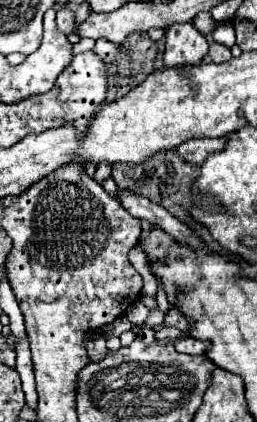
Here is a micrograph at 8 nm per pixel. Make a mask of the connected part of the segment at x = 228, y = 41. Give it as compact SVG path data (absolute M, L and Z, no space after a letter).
M219 23L215 27L215 31L211 33L211 37L213 37L215 43L221 43L225 47L233 47L235 45L235 31L233 31L231 23Z

